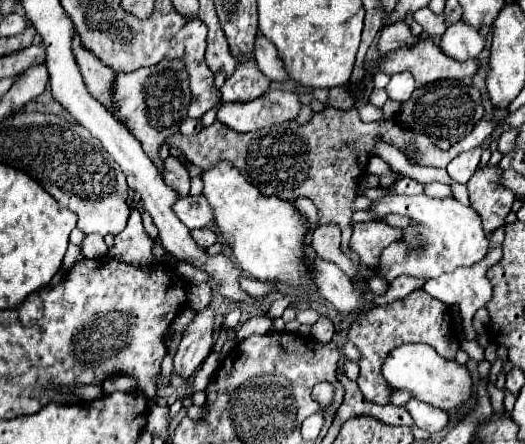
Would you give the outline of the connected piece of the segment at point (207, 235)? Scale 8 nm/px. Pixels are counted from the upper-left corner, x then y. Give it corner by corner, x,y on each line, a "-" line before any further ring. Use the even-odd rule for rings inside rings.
196,229
196,231
190,231
190,233
192,233
192,239
194,239
202,249
206,249
206,247
210,247
210,245
216,243
216,235
214,235
214,231
210,231
210,229

